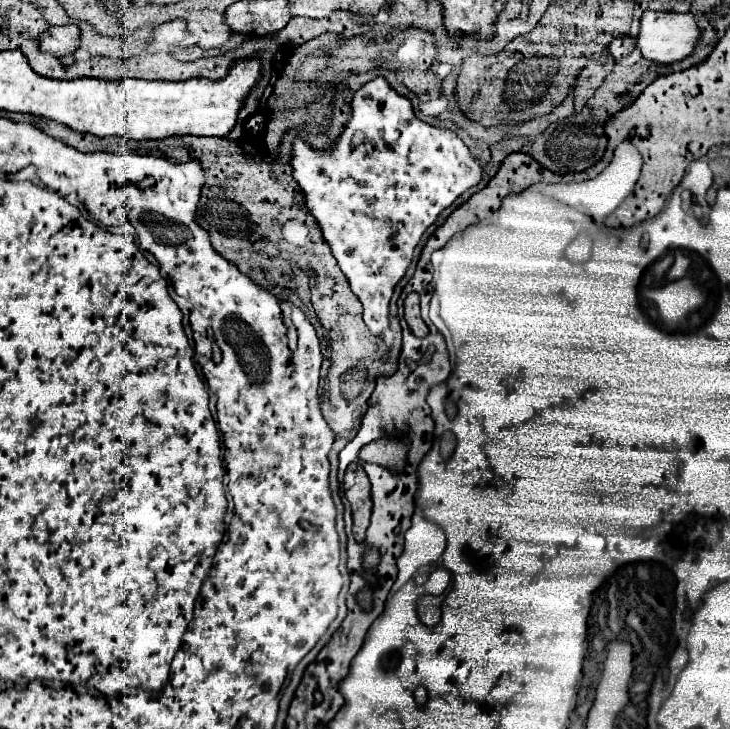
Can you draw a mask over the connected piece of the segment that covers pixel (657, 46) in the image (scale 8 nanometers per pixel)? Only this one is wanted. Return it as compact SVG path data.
M645 11L639 21L639 35L637 35L637 49L641 55L655 63L675 63L691 55L695 41L699 39L699 27L691 13L677 13L677 11Z

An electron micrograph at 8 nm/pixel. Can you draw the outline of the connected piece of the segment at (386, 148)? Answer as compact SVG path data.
M375 77L355 91L347 117L343 131L325 151L313 149L307 141L295 137L291 169L293 179L303 193L305 207L315 217L333 257L349 279L351 291L363 303L365 325L373 335L381 335L389 327L389 301L393 289L411 265L413 249L421 235L437 221L443 209L481 181L481 167L455 131L421 121L415 115L411 101L399 95L385 77Z

